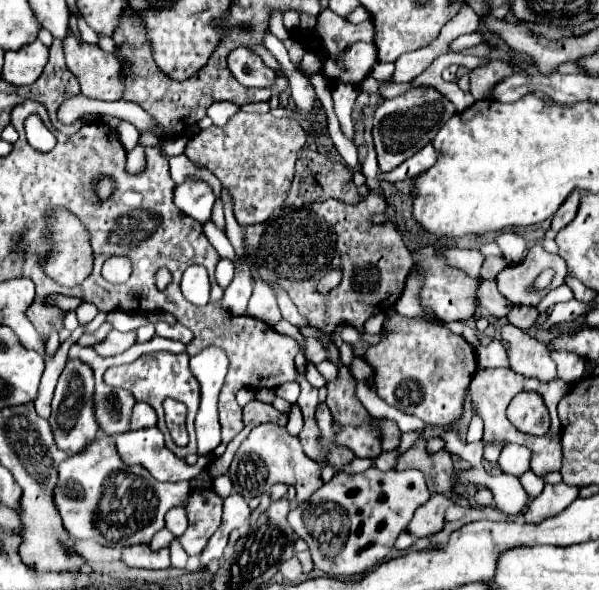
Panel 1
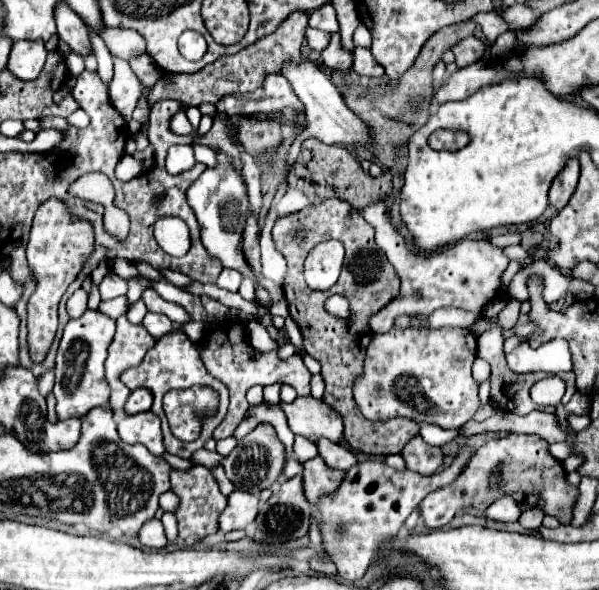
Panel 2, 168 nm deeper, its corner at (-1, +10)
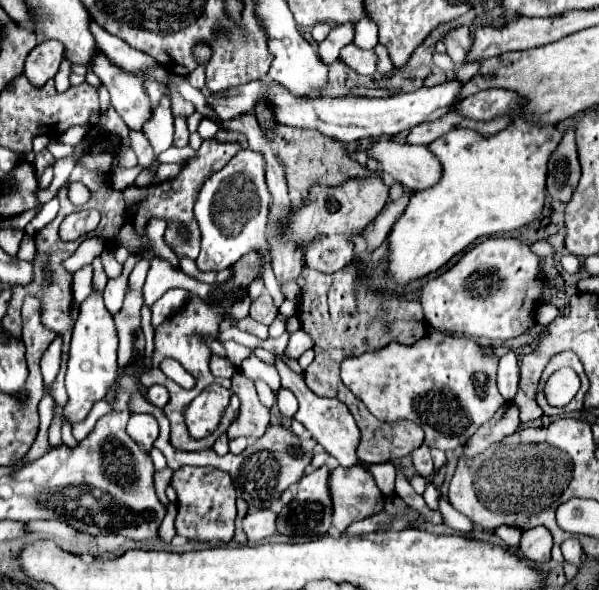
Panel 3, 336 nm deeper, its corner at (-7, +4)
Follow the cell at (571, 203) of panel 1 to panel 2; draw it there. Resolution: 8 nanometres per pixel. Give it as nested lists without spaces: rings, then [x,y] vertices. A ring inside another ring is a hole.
[[[570,159],[570,161],[566,163],[566,169],[562,169],[562,173],[558,173],[558,177],[552,181],[548,199],[550,199],[550,203],[552,203],[558,211],[560,211],[562,207],[566,207],[566,201],[570,201],[570,195],[572,195],[574,189],[576,189],[578,177],[580,177],[578,159]]]

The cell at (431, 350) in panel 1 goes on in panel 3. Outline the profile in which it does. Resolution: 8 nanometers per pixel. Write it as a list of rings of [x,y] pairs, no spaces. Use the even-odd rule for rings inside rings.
[[[432,333],[412,345],[392,341],[378,351],[346,359],[342,363],[342,381],[358,399],[362,399],[376,419],[384,423],[412,421],[424,429],[426,443],[430,447],[448,451],[462,447],[470,435],[474,435],[474,431],[492,419],[492,415],[506,403],[496,389],[496,369],[498,361],[490,355],[490,351],[482,355],[474,339]]]

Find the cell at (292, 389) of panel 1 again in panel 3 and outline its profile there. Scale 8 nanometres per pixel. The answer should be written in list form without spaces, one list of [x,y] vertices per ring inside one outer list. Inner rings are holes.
[[[280,389],[280,393],[278,393],[278,409],[280,409],[280,413],[286,415],[286,417],[292,417],[296,407],[298,407],[296,395],[290,389]]]

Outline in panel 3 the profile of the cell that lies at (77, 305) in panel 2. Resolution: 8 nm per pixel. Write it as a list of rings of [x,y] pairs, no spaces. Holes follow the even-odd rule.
[[[86,265],[74,273],[72,293],[74,293],[76,305],[80,305],[84,299],[88,299],[90,291],[92,291],[92,265]]]

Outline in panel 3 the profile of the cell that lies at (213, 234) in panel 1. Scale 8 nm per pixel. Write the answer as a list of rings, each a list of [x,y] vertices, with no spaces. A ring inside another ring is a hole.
[[[266,293],[266,295],[260,295],[258,299],[252,301],[252,307],[250,307],[250,317],[264,323],[264,325],[270,325],[274,319],[276,319],[276,313],[278,309],[274,307],[272,303],[272,297]]]

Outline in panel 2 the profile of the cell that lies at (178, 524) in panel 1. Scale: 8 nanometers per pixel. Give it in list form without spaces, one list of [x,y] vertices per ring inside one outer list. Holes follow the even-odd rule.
[[[169,490],[161,494],[159,497],[159,506],[164,511],[174,513],[179,503],[180,503],[180,500],[178,499],[177,495],[172,490]]]

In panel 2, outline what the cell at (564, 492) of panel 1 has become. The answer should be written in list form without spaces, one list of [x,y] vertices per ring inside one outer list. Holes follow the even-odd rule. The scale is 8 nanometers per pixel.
[[[532,509],[532,511],[524,511],[524,513],[520,515],[518,523],[520,523],[524,529],[530,529],[530,531],[538,531],[538,529],[540,529],[540,525],[542,525],[542,519],[544,519],[544,515],[542,515],[540,511]]]

